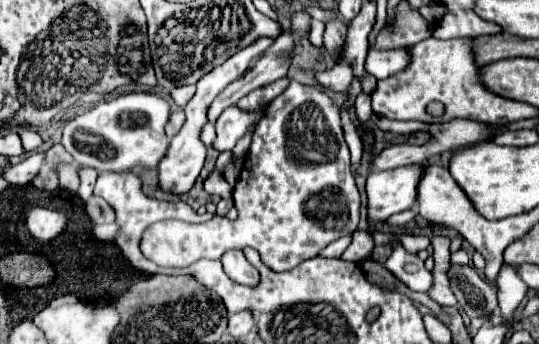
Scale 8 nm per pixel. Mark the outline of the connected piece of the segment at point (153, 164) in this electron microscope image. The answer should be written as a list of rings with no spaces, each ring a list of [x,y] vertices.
[[[123,94],[69,120],[61,144],[77,164],[91,166],[99,172],[139,172],[143,168],[157,168],[169,148],[169,138],[165,134],[169,114],[169,102],[157,94]]]

